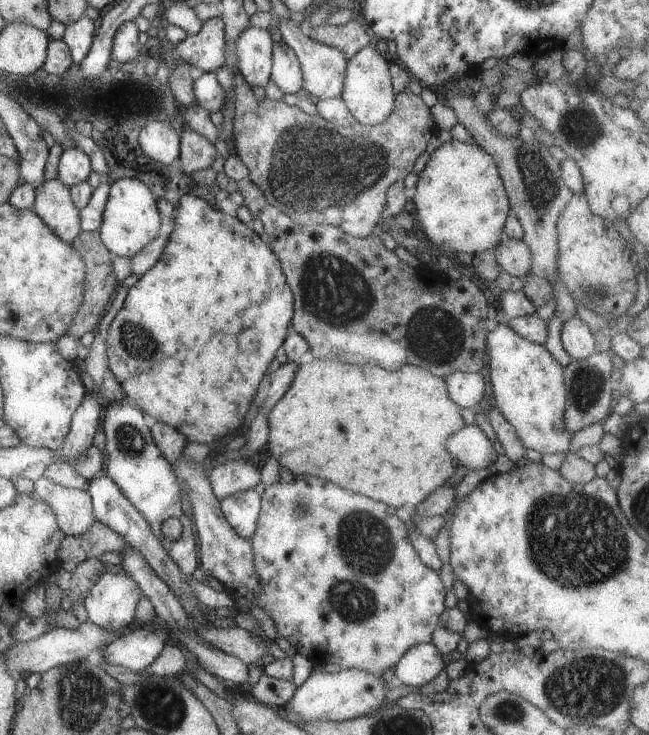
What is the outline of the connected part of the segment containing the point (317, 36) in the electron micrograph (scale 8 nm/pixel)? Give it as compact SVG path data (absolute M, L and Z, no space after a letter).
M356 18L344 26L332 26L329 23L314 26L308 36L315 42L339 49L347 60L370 45L370 36L364 29L364 23Z

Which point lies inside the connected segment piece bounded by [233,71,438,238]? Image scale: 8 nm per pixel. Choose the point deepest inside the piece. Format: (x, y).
(317, 173)

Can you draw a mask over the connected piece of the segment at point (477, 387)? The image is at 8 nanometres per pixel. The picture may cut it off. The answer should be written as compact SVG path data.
M457 371L443 379L449 398L461 409L475 408L484 398L484 378L479 372Z

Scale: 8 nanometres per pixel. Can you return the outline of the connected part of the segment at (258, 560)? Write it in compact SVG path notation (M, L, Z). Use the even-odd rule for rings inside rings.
M280 467L280 478L266 487L261 495L261 512L256 530L250 540L254 556L254 568L260 582L260 592L252 598L253 607L262 608L274 621L280 637L285 638L297 653L308 657L314 664L332 663L341 669L356 668L382 676L388 668L396 667L404 652L421 643L431 643L440 616L445 612L446 591L440 576L424 565L412 547L405 524L405 515L384 502L377 502L360 494L350 494L322 478L292 474Z

